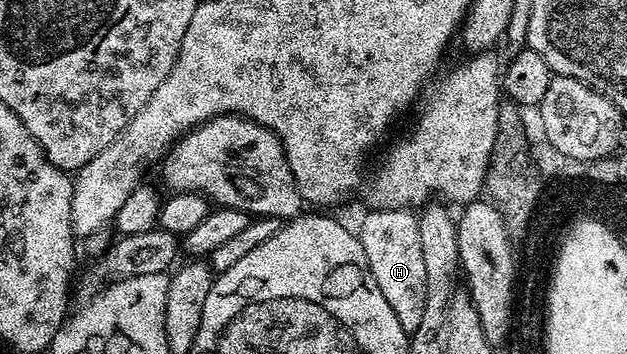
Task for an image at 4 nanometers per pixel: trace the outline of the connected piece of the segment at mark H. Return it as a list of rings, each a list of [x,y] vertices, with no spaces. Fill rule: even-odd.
[[[374,207],[371,210],[371,213],[363,219],[362,226],[356,229],[356,236],[364,247],[364,255],[368,259],[372,279],[376,279],[376,287],[380,287],[384,299],[388,299],[388,307],[396,311],[400,327],[404,327],[404,331],[409,335],[416,331],[416,327],[420,327],[420,319],[424,319],[426,302],[424,254],[420,248],[418,219],[410,209]]]

